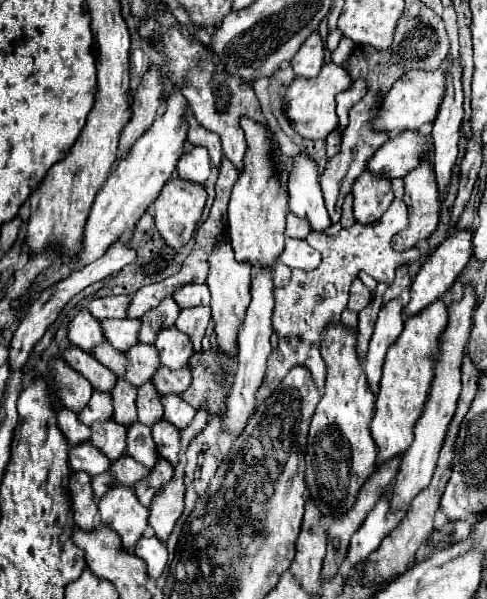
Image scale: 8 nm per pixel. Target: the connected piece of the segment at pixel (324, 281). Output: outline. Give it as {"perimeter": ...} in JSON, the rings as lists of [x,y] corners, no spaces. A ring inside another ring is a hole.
{"perimeter":[[[394,199],[388,211],[374,225],[354,223],[352,227],[342,229],[334,237],[328,237],[316,231],[312,231],[306,237],[306,241],[316,251],[320,251],[322,263],[314,271],[292,271],[290,283],[282,289],[276,289],[276,307],[274,307],[272,321],[274,321],[274,331],[280,337],[280,345],[268,357],[268,369],[266,369],[264,381],[256,391],[256,405],[268,399],[268,395],[280,385],[284,375],[296,365],[306,367],[312,373],[312,379],[318,391],[320,393],[324,391],[326,365],[320,357],[320,337],[324,333],[324,327],[330,321],[340,321],[340,315],[348,303],[348,289],[352,281],[358,277],[358,271],[366,271],[376,281],[392,283],[394,273],[402,263],[418,263],[420,259],[418,247],[412,247],[402,253],[396,253],[392,249],[392,237],[406,227],[408,227],[406,203],[400,199]]]}

